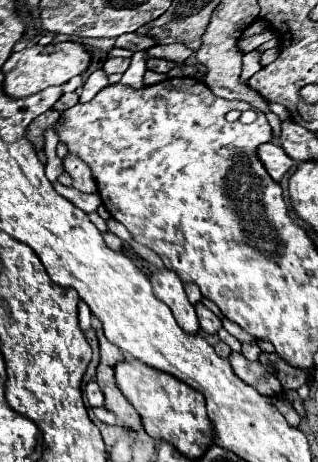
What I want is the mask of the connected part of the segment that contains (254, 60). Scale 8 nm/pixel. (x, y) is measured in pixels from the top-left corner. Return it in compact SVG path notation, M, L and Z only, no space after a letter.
M254 49L254 51L244 55L244 65L242 65L242 75L240 75L242 81L248 81L256 71L262 69L260 57L262 57L262 51L258 51L258 49Z

